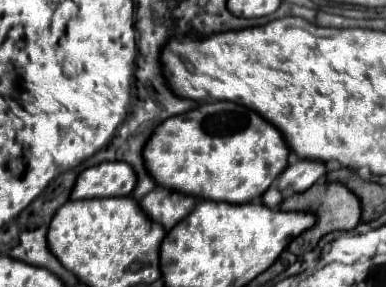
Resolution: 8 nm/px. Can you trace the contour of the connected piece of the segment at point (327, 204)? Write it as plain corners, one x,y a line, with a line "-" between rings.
318,181
308,191
286,197
282,201
280,209
284,209
284,211
310,211
310,213
316,215
316,225
312,229
308,229
306,233
302,233
300,237
296,237
296,241
290,243
288,249
294,255
302,255
306,251
312,251
318,245
318,241
324,235
332,233
332,231
350,231
350,229
354,229
360,223
360,217
362,217
358,197
350,189
346,189
342,183
326,183
326,181

